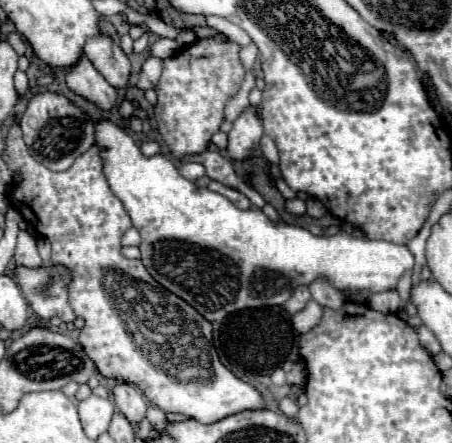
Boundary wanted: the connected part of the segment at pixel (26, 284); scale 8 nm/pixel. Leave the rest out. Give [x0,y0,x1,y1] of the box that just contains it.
[17,267,77,323]

